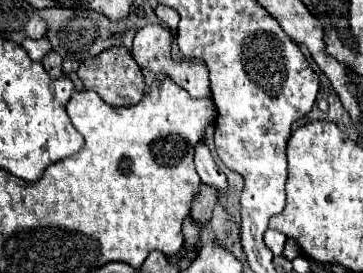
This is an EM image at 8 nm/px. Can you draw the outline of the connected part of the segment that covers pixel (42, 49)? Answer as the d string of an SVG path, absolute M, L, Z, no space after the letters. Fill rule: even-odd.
M41 38L41 42L23 42L21 46L27 50L29 58L33 58L35 62L43 62L43 58L53 50L47 38Z

